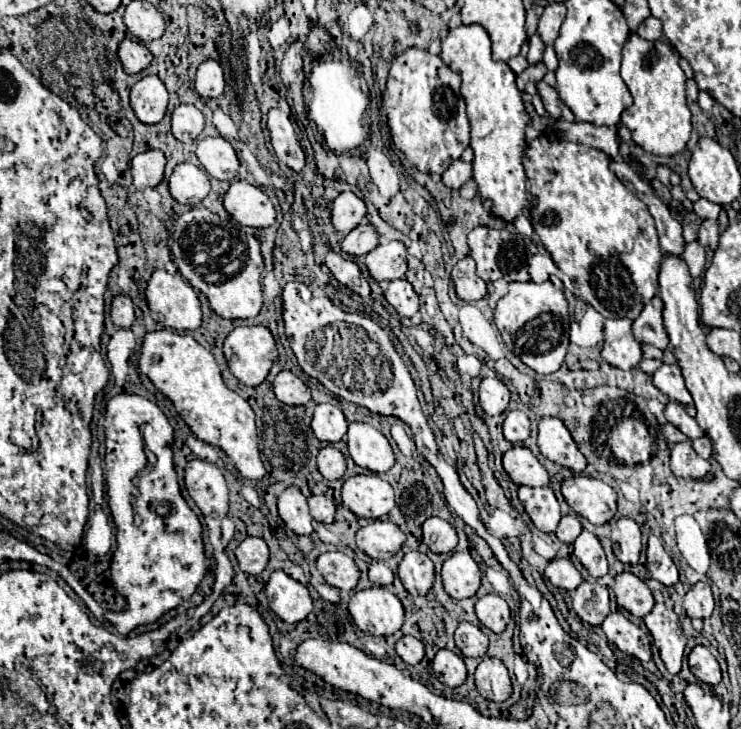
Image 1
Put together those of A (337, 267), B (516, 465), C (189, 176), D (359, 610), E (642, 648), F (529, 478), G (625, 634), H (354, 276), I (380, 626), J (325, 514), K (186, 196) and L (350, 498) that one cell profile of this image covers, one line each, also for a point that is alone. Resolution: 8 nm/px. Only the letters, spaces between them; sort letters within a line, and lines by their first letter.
A H
B F
C K
D I
E G
J
L

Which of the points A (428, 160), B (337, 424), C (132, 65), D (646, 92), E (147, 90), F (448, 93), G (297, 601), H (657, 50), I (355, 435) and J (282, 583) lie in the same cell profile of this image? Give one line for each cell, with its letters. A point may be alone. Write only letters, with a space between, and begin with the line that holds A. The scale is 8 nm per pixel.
A F
B
C
D H
E
G J
I

